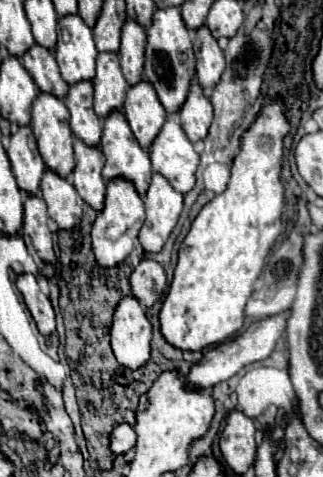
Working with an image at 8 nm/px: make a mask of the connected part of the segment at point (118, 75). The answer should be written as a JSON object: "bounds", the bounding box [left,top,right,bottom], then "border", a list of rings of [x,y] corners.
{"bounds":[94,52,128,118],"border":[[[100,52],[96,60],[96,78],[94,84],[94,112],[102,118],[110,116],[114,110],[122,110],[128,82],[122,76],[118,54],[114,52]]]}

